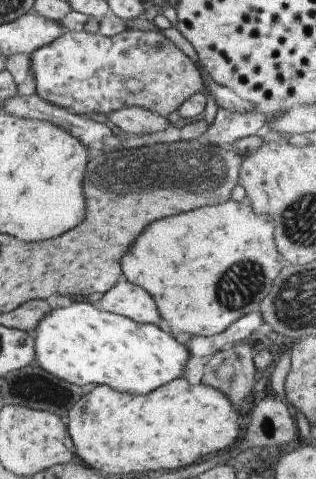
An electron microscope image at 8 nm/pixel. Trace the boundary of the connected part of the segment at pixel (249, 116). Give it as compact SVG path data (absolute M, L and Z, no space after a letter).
M217 108L211 125L201 137L203 143L232 149L230 143L241 137L256 135L258 129L265 125L263 109L237 111Z

